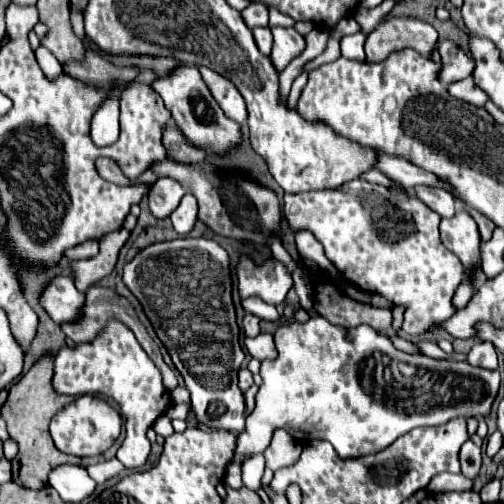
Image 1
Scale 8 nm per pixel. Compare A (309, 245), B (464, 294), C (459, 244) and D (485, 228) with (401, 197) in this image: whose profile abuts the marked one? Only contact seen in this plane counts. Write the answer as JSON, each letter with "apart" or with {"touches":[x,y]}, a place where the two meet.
{"A":{"touches":[319,242]},"B":{"touches":[453,295]},"C":{"touches":[451,250]},"D":"apart"}

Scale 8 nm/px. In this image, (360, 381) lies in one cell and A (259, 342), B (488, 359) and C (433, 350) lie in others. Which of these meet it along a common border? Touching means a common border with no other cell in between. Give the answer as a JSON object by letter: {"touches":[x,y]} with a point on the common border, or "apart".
{"A":{"touches":[276,349]},"B":{"touches":[480,366]},"C":{"touches":[435,357]}}

